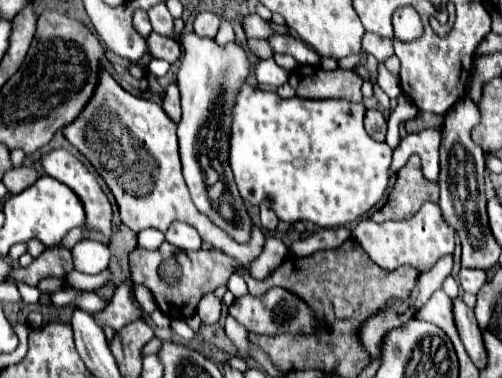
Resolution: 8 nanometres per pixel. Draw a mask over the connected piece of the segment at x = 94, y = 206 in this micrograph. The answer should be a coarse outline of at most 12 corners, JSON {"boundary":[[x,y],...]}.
{"boundary":[[67,150],[43,156],[47,176],[83,202],[85,240],[109,246],[113,210],[97,178]]}

